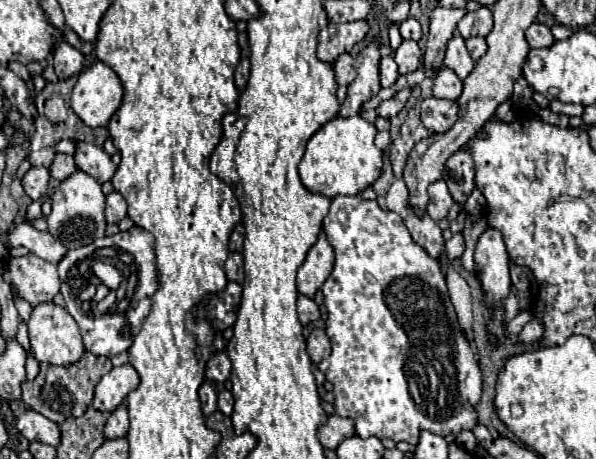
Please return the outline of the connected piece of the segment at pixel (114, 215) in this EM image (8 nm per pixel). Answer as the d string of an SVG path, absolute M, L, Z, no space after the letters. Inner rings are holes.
M112 192L106 196L106 222L118 224L122 218L126 218L126 202L118 192Z

